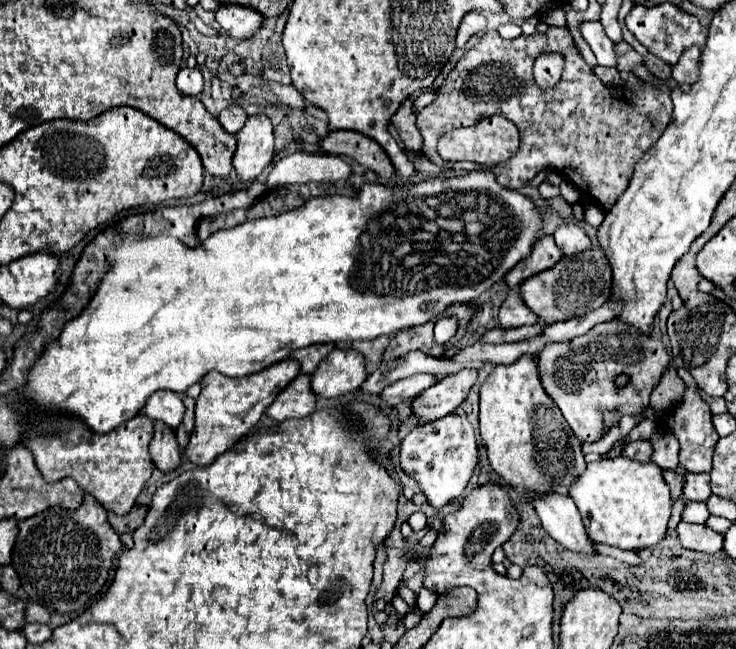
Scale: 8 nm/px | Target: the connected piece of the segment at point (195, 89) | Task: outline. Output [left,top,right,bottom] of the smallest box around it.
[177,68,203,96]

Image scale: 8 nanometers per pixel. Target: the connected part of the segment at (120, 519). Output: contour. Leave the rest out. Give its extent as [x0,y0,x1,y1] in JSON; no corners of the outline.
[109,504,147,534]

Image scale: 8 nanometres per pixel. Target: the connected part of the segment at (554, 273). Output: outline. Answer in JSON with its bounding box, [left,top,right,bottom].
[519,248,611,324]

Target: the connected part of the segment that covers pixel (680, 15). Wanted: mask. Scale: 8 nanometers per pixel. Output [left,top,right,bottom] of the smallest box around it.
[625,4,707,64]

